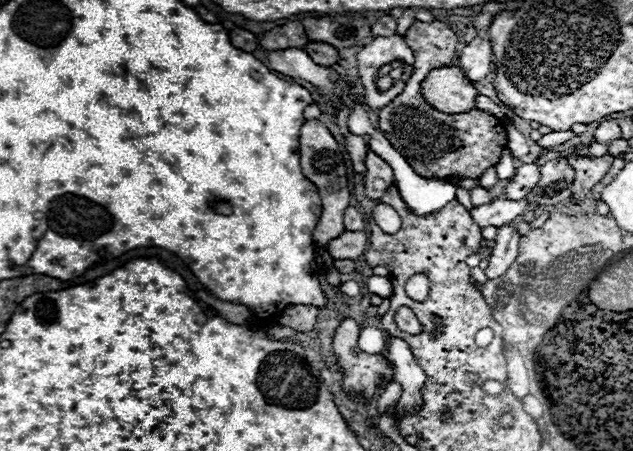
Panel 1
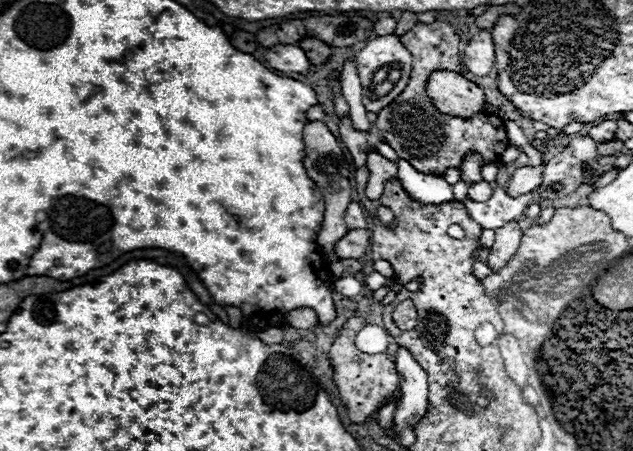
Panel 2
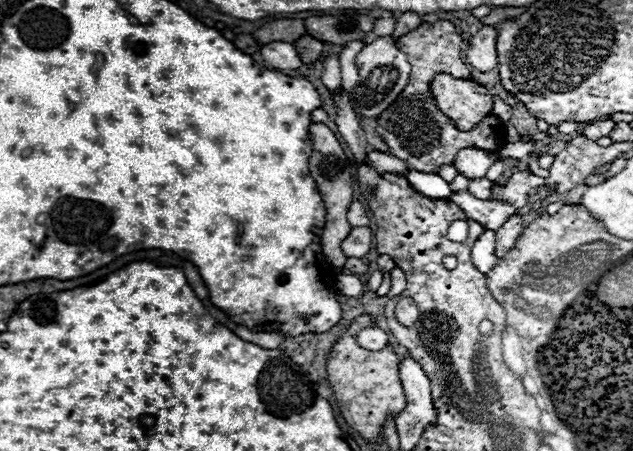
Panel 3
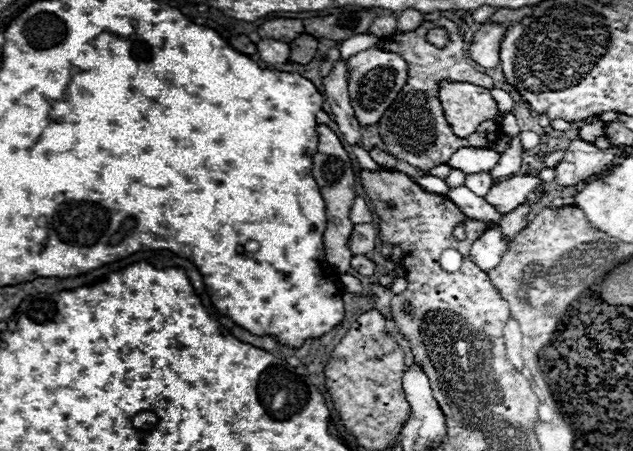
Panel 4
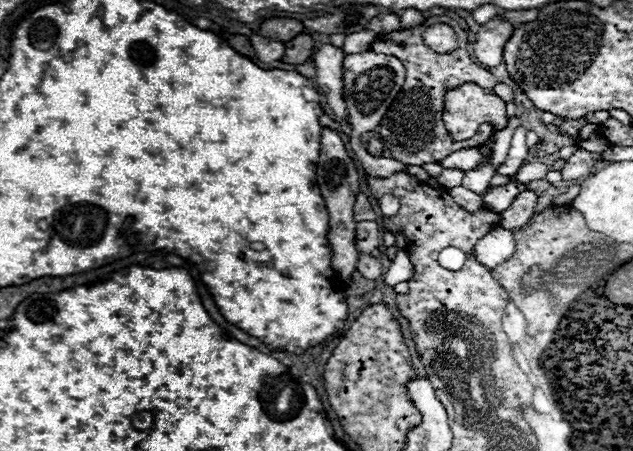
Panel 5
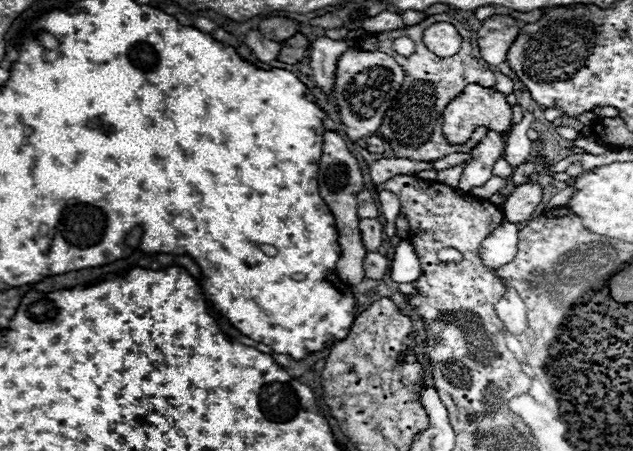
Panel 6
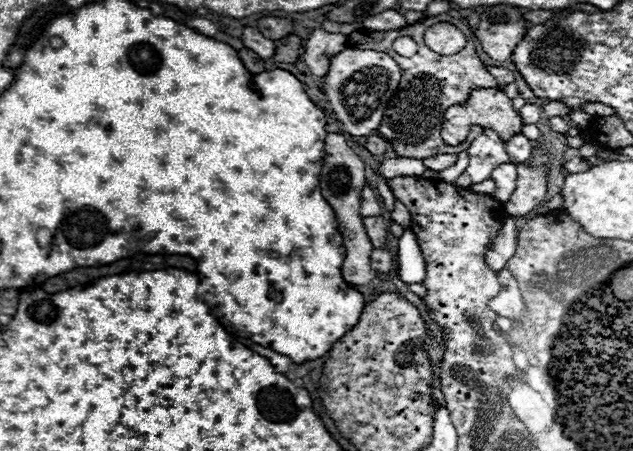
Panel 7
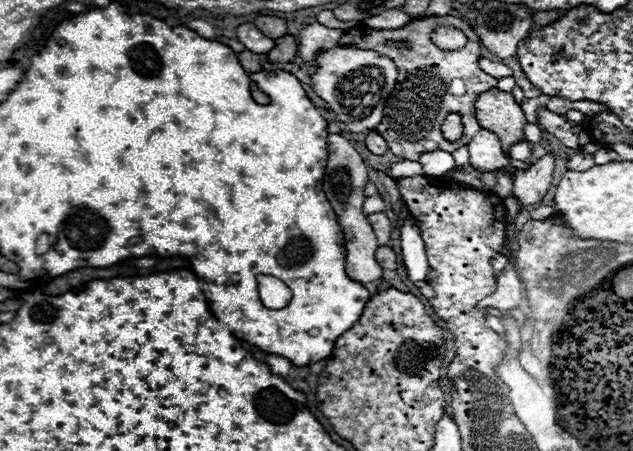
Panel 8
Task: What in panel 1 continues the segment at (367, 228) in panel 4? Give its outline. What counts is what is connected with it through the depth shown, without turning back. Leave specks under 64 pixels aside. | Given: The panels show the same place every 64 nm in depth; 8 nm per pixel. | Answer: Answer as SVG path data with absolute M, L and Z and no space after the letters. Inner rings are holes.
M344 232L328 244L328 252L336 260L358 260L366 248L366 232Z

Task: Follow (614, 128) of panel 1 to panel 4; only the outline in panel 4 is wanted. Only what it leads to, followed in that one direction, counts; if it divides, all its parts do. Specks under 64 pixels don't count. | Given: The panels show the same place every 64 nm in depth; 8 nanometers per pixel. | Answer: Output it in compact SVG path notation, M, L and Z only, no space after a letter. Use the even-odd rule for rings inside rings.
M600 120L585 124L579 130L579 137L584 141L592 143L594 142L594 138L604 135L604 126L606 126L606 124Z

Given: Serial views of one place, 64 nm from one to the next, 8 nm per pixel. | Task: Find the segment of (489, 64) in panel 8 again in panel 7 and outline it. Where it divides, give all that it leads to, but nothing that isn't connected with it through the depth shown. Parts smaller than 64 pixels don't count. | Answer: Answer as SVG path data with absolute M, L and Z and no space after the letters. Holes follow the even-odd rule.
M486 66L490 74L494 74L494 78L498 78L500 84L510 84L514 82L514 74L508 70L508 68L502 68L502 66Z

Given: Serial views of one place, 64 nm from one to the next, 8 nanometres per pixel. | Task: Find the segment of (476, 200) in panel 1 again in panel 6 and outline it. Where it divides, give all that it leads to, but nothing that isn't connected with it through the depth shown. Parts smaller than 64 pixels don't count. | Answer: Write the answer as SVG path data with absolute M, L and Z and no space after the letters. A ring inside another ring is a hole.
M488 130L488 134L470 150L470 154L472 160L464 168L464 174L458 182L458 188L464 192L470 192L470 188L474 186L482 186L492 176L496 160L504 156L502 136L494 130Z

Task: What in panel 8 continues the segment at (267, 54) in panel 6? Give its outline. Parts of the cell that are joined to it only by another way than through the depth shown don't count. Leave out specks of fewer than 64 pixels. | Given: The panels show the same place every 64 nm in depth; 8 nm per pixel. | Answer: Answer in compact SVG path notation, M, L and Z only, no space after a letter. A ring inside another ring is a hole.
M244 22L236 28L236 38L238 38L238 42L242 42L246 46L246 50L252 50L256 54L268 54L274 46L272 38L264 36L254 24L248 24L248 22Z

